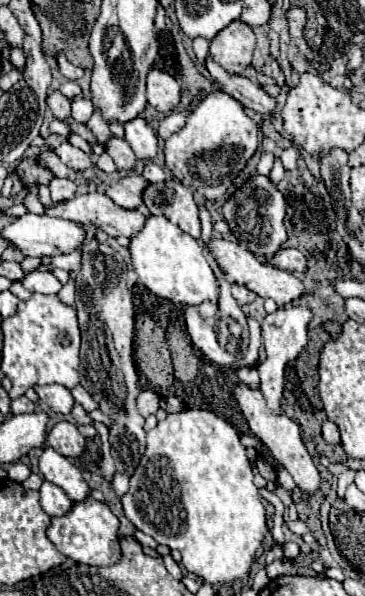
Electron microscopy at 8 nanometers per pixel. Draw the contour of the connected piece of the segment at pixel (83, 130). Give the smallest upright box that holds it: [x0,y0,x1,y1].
[67,117,97,146]

